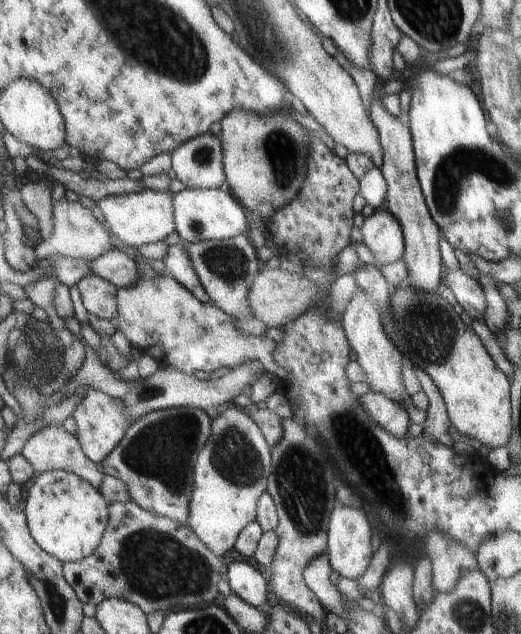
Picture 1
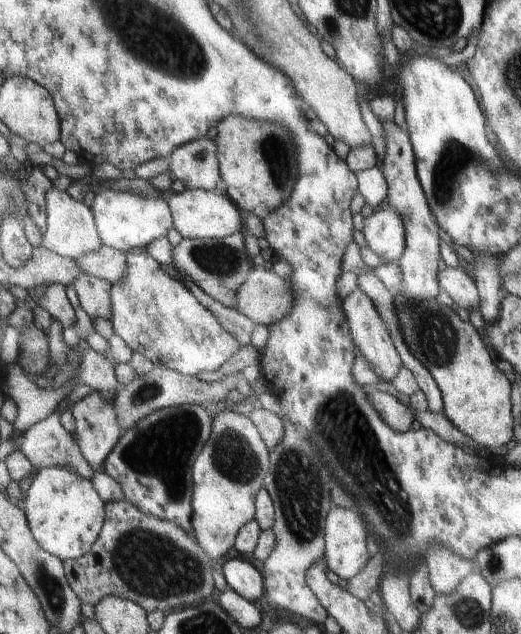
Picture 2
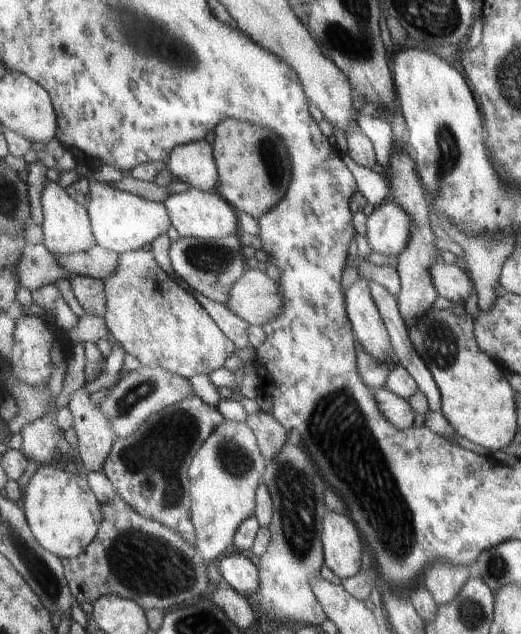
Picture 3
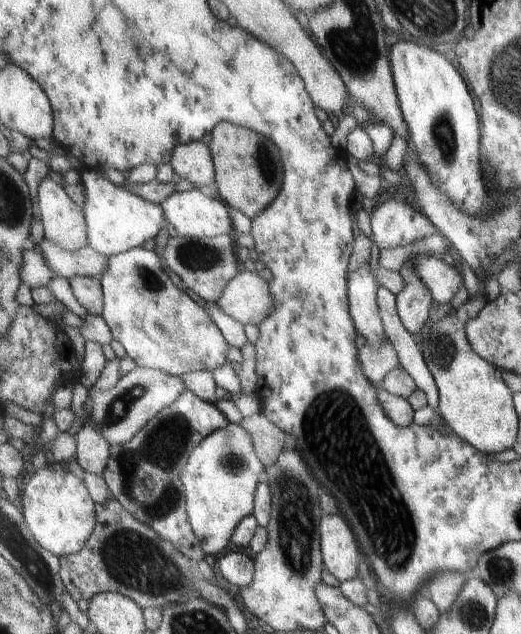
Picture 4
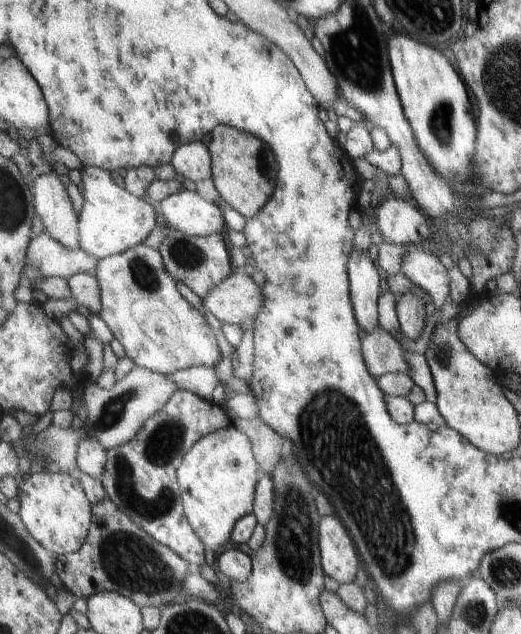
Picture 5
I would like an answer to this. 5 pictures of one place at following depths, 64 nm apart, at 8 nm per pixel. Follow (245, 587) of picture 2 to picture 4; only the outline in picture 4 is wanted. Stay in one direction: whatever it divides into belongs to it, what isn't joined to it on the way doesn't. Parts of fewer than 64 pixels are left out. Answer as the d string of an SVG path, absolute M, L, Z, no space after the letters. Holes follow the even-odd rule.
M235 549L227 551L219 559L219 569L222 576L239 588L251 586L255 580L256 564L247 554Z

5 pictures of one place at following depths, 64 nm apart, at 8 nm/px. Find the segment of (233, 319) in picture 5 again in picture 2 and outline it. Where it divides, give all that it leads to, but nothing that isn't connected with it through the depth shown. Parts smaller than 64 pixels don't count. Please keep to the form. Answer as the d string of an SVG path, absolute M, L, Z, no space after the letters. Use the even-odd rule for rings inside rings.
M254 267L241 286L241 304L237 310L256 324L273 326L287 318L296 305L291 280L277 276L272 269Z

